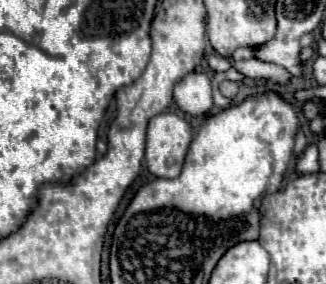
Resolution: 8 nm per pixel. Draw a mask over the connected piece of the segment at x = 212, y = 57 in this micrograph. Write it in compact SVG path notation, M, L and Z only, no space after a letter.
M218 53L206 55L206 61L208 61L208 65L210 65L212 71L226 71L226 65L232 65L230 59L226 59L226 57L218 55Z

